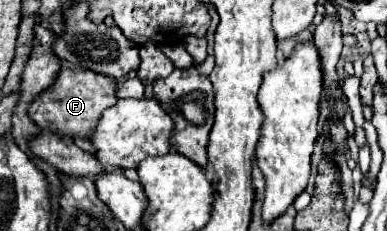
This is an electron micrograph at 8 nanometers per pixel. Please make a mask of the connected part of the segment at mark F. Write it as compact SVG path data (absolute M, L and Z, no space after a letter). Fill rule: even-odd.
M61 67L61 73L57 75L57 81L45 89L45 93L41 93L41 97L37 97L37 101L33 101L33 105L29 105L29 119L35 121L35 125L43 131L39 131L37 135L29 137L29 147L31 153L47 163L51 163L57 171L71 175L71 177L97 177L99 173L103 173L105 169L101 167L101 163L97 163L97 159L89 153L83 153L71 137L79 135L79 137L89 137L89 133L93 131L93 127L97 125L101 113L109 107L117 103L115 97L115 89L117 89L117 81L113 81L111 77L87 71L87 69L69 69L69 67Z

